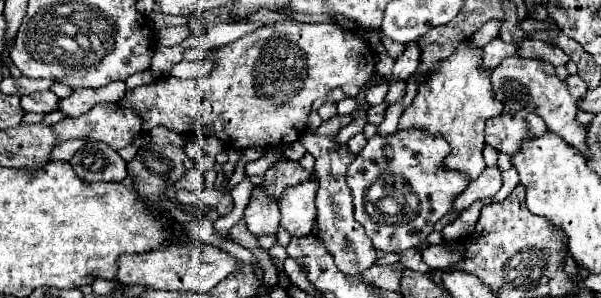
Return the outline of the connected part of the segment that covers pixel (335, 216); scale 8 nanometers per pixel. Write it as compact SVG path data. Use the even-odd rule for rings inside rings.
M305 132L301 144L307 148L309 154L315 156L315 178L319 182L317 190L317 234L323 238L327 250L333 254L337 268L343 274L359 276L367 268L371 268L377 260L375 248L371 240L365 236L363 226L353 218L353 204L351 204L351 190L347 186L347 168L355 154L347 148L347 144L339 144L335 136L315 136Z

